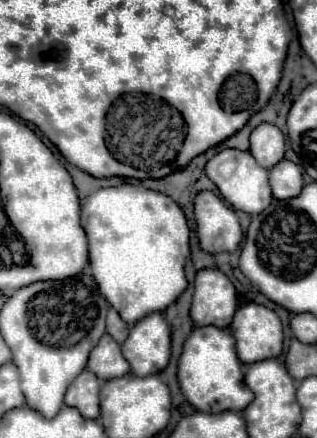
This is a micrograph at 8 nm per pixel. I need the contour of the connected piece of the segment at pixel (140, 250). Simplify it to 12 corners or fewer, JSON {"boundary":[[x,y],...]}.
{"boundary":[[157,191],[81,207],[101,293],[129,325],[185,291],[189,227]]}

